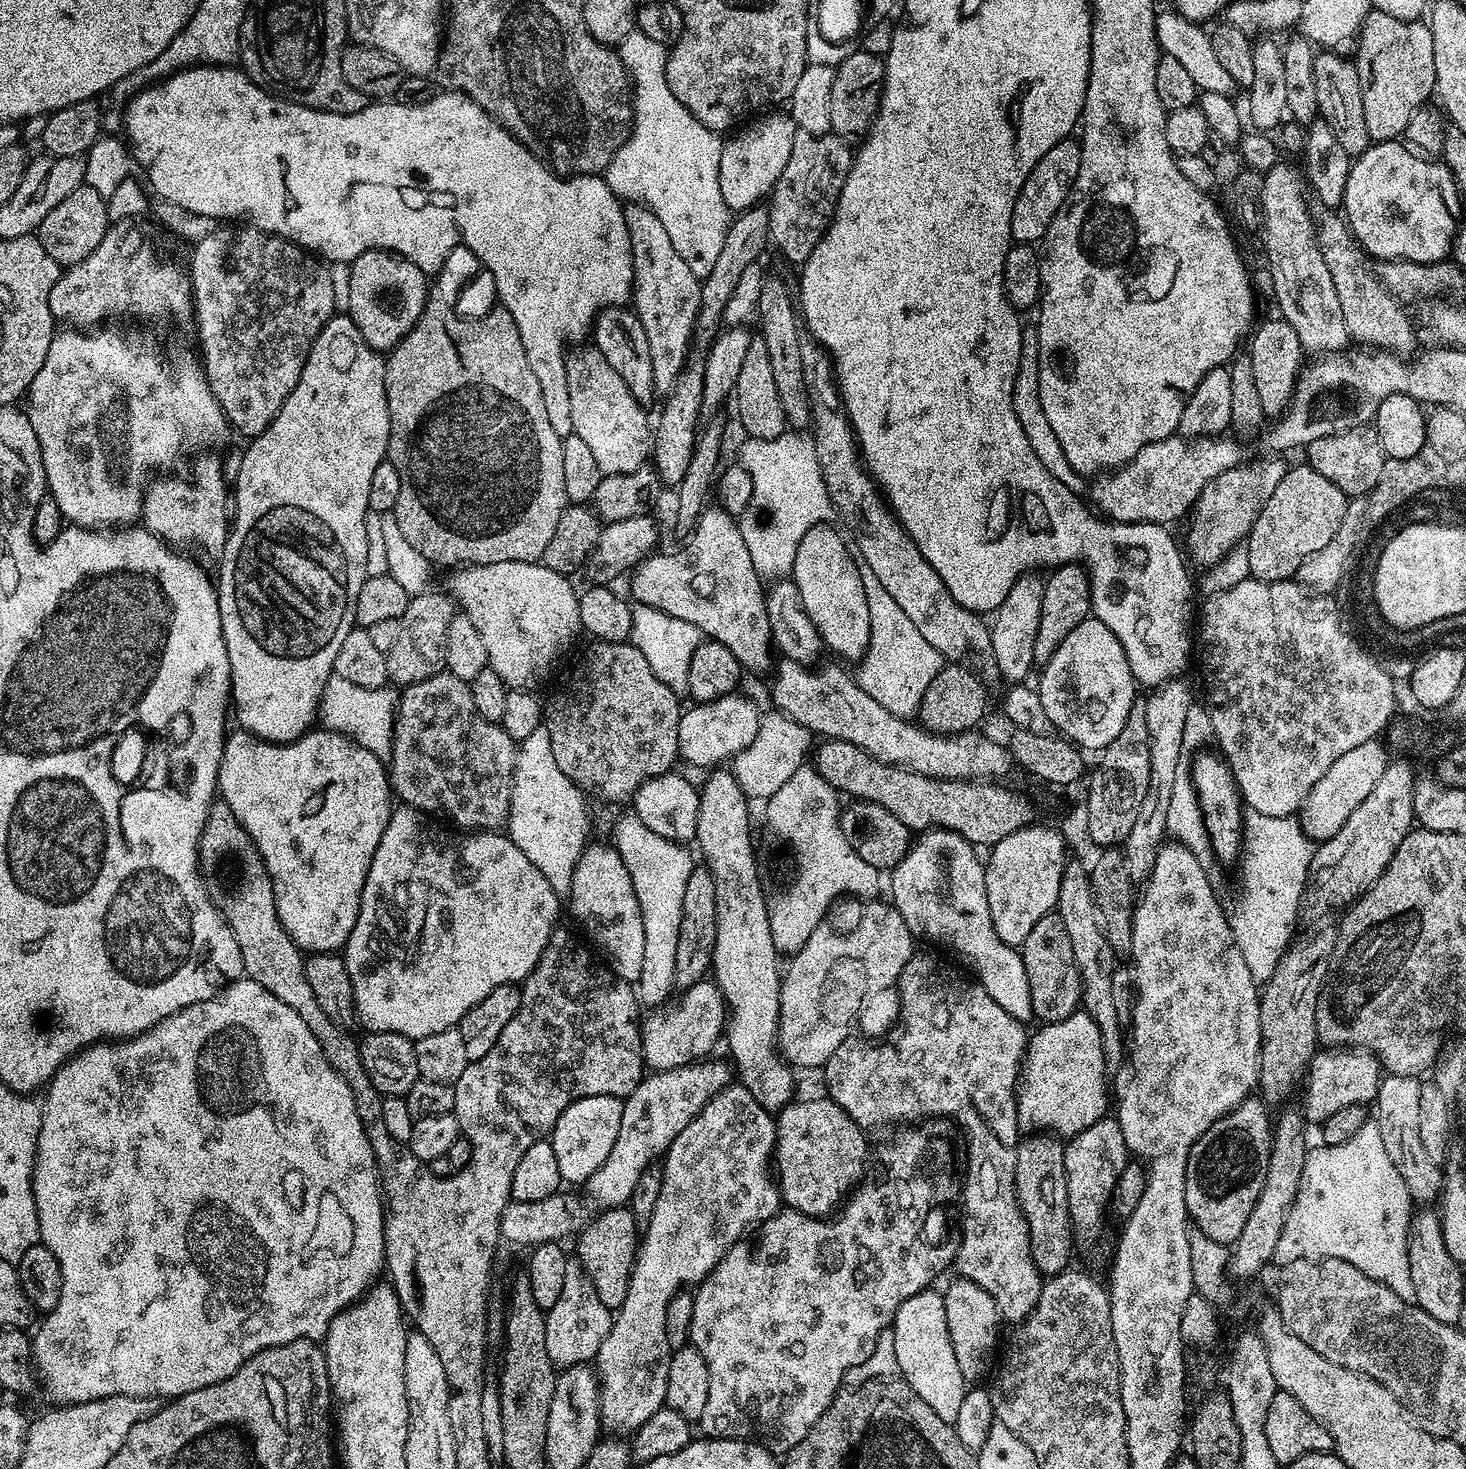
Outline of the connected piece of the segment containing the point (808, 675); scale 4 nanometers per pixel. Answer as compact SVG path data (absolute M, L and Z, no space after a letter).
M781 659L771 673L772 700L776 703L773 705L817 737L845 740L882 762L942 780L1000 782L1014 768L1011 751L996 741L999 739L980 730L939 736L919 723L900 719L880 706L838 665L820 667Z

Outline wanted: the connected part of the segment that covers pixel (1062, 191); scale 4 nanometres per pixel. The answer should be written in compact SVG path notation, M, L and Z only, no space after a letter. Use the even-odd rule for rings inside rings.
M1076 138L1058 142L1058 146L1050 146L1050 150L1046 150L1046 154L1038 158L1038 166L1030 170L1030 178L1026 178L1014 202L1014 214L1010 218L1013 241L1031 245L1043 241L1044 235L1048 233L1050 222L1054 222L1054 214L1058 214L1058 210L1070 194L1081 162L1080 140Z

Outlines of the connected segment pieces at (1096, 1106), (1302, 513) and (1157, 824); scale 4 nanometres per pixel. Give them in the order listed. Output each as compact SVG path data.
M1078 1010L1062 1022L1041 1023L1037 1032L1028 1038L1028 1051L1024 1053L1024 1062L1020 1069L1020 1083L1016 1089L1016 1109L1018 1122L1024 1130L1043 1130L1061 1138L1077 1136L1086 1126L1105 1119L1108 1108L1108 1075L1110 1069L1104 1059L1104 1043L1098 1030L1098 1022L1090 1014Z
M1300 462L1297 468L1289 467L1282 482L1274 486L1274 494L1264 500L1248 535L1246 547L1251 579L1293 579L1302 562L1306 562L1310 554L1318 554L1318 550L1338 534L1338 526L1342 526L1342 518L1348 513L1348 502L1349 497L1338 490L1334 482L1322 478L1322 474L1306 462Z
M1177 678L1155 685L1149 691L1152 693L1143 701L1146 706L1146 727L1150 730L1150 787L1146 789L1146 798L1138 810L1138 819L1122 845L1126 866L1136 882L1147 880L1155 858L1166 841L1166 817L1170 811L1170 798L1174 795L1174 778L1181 767L1180 755L1186 747L1184 731L1190 726L1188 703L1192 700L1192 692L1186 681Z

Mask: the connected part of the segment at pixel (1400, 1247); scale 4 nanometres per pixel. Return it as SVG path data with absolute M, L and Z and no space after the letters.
M1375 1123L1363 1124L1359 1132L1334 1146L1313 1147L1304 1157L1304 1179L1296 1195L1296 1203L1290 1206L1282 1234L1278 1237L1280 1244L1274 1246L1272 1260L1287 1262L1289 1260L1325 1260L1338 1258L1358 1266L1362 1274L1370 1274L1381 1280L1398 1298L1409 1302L1415 1301L1414 1286L1408 1282L1408 1222L1410 1197L1406 1182L1400 1180L1396 1167L1384 1154L1382 1134L1376 1132Z

